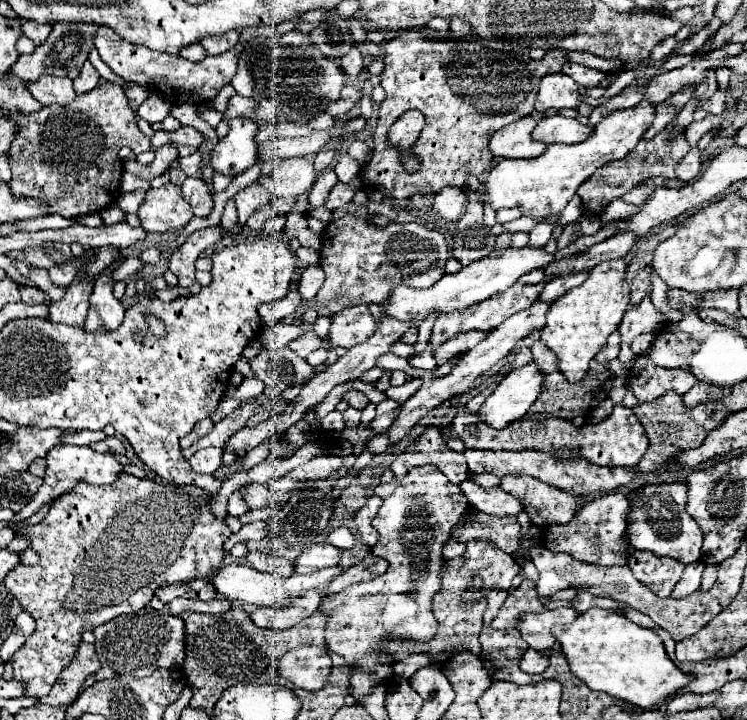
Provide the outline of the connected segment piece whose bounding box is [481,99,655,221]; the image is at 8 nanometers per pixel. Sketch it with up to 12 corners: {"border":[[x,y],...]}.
{"border":[[655,103],[609,113],[581,145],[501,159],[481,197],[545,221],[637,147]]}

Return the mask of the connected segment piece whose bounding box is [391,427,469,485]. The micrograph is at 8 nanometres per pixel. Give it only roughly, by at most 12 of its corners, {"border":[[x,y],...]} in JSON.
{"border":[[441,429],[425,433],[393,461],[395,477],[435,465],[453,485],[469,473],[465,457],[447,447]]}

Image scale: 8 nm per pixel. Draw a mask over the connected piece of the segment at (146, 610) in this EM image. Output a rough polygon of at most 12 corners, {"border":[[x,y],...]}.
{"border":[[153,607],[99,625],[97,679],[181,669],[185,623]]}

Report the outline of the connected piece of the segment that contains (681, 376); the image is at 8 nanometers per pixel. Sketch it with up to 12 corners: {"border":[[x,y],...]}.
{"border":[[637,359],[629,389],[643,401],[687,393],[697,379]]}

